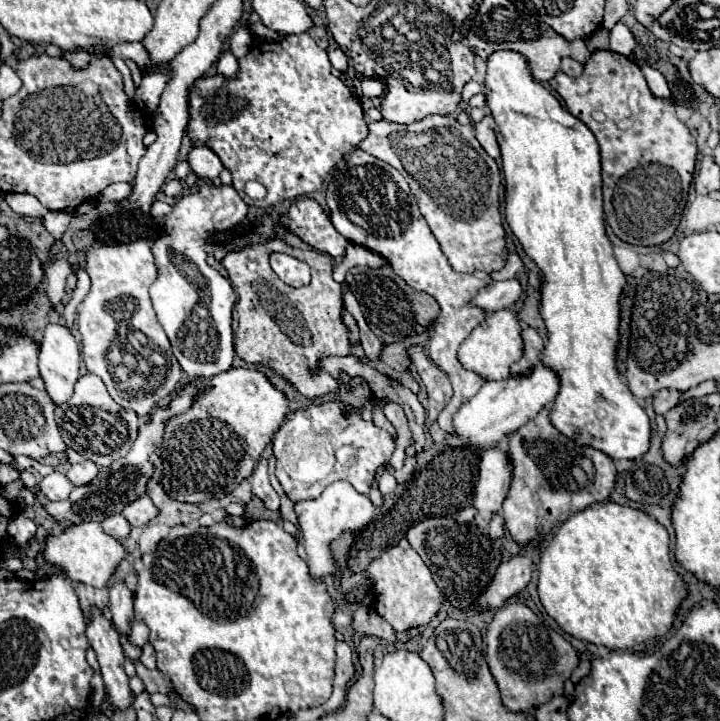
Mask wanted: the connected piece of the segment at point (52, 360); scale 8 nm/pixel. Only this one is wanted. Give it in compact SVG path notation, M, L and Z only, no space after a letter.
M49 323L45 327L45 335L39 349L39 375L45 381L45 391L55 405L69 401L73 393L73 385L79 379L79 347L75 337L63 325Z

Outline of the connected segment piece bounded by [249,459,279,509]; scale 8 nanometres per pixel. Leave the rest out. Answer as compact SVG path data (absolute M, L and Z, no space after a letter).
M259 459L253 475L249 477L251 489L253 493L263 499L267 509L279 509L279 495L275 493L275 489L269 483L269 473L267 473L267 459Z

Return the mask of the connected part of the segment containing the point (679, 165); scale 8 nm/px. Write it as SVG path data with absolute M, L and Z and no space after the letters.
M595 51L585 63L585 71L581 77L569 77L561 71L549 81L549 85L563 97L567 109L577 119L581 119L597 137L603 167L605 221L611 225L613 233L629 245L653 247L669 241L681 221L697 157L695 139L689 129L677 119L675 105L671 101L655 97L639 65L629 57L613 51Z

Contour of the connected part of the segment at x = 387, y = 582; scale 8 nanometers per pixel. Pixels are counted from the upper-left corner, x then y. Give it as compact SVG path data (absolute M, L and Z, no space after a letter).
M399 545L391 547L379 559L371 561L365 573L371 579L371 585L375 589L375 603L373 603L375 611L397 633L403 633L411 627L425 627L437 617L443 595L437 589L429 567L413 549L401 549Z

